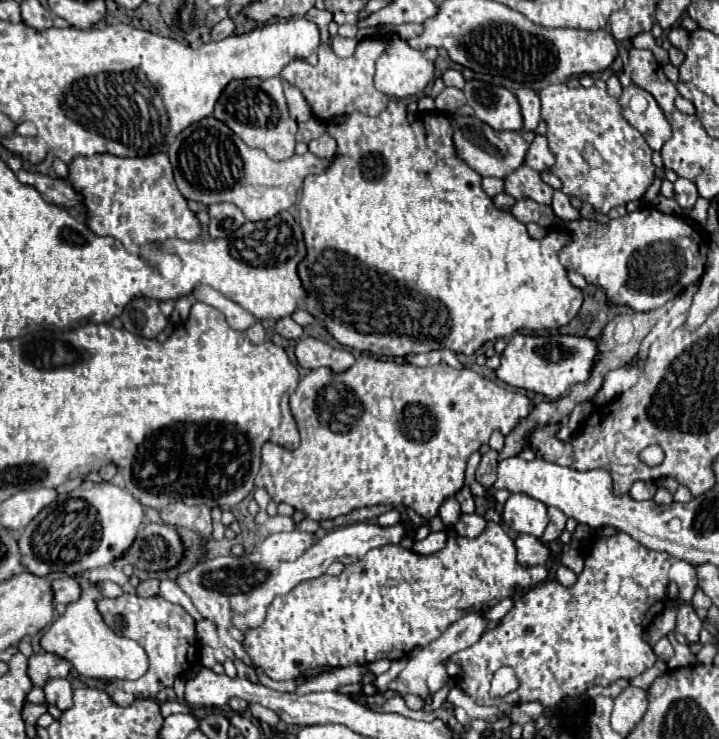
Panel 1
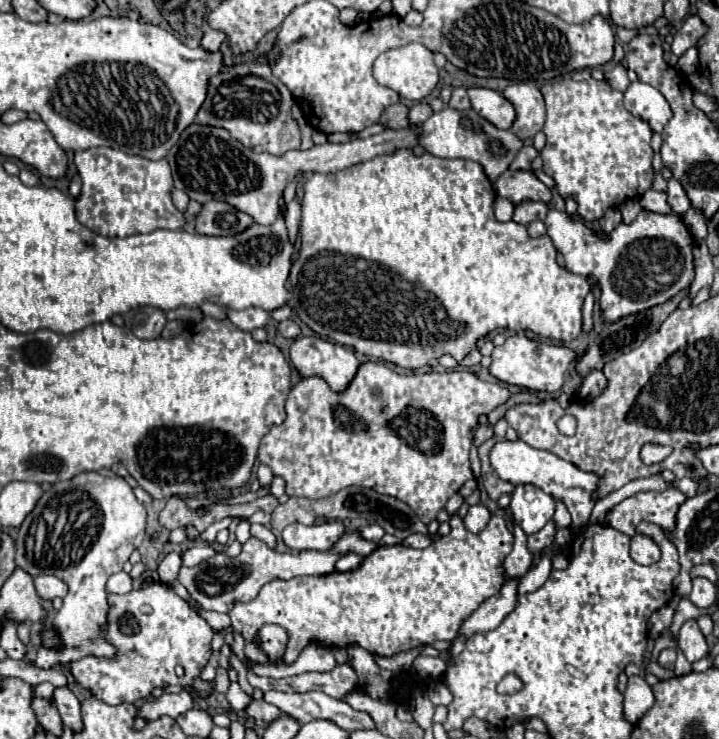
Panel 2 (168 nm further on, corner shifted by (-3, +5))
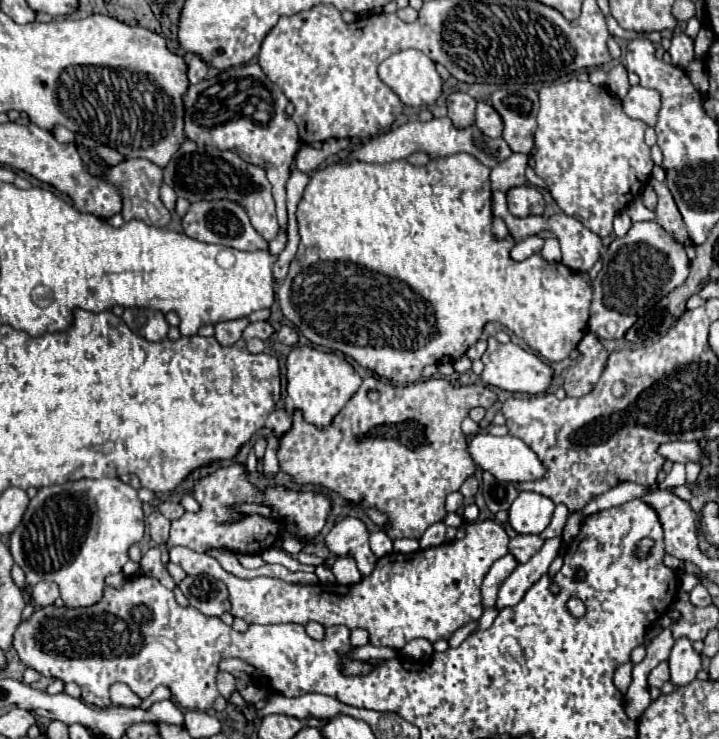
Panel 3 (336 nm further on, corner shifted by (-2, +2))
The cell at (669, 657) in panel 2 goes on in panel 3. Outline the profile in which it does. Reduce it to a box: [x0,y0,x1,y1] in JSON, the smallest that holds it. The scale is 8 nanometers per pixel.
[648,662,670,688]

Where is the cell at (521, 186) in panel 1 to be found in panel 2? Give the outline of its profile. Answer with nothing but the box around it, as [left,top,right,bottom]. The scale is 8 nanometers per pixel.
[493,171,551,205]

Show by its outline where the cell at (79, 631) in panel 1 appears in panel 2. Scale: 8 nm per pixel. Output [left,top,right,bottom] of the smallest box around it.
[15,475,145,669]

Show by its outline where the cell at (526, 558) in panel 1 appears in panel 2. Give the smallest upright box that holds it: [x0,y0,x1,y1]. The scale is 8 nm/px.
[503,525,533,577]

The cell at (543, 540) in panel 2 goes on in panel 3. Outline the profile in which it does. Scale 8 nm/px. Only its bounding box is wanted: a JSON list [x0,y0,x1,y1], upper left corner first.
[510,536,544,562]

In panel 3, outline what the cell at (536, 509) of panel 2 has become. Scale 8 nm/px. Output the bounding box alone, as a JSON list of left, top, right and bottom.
[508,492,554,534]

